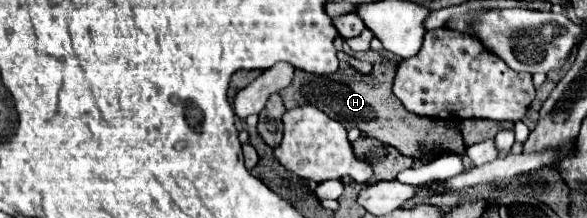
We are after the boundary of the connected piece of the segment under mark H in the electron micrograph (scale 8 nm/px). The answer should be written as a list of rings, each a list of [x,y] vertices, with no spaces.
[[[385,61],[375,63],[373,71],[369,75],[361,75],[359,71],[353,71],[349,67],[349,75],[311,75],[303,73],[301,69],[295,71],[295,77],[287,89],[281,91],[283,103],[287,109],[299,107],[299,105],[315,105],[323,113],[327,113],[331,119],[337,119],[343,123],[347,129],[357,127],[365,137],[379,139],[387,145],[393,145],[401,153],[413,157],[413,159],[427,159],[447,155],[447,153],[457,153],[465,161],[465,169],[473,167],[469,157],[465,155],[465,145],[461,139],[459,129],[449,127],[447,121],[443,119],[429,119],[429,117],[419,117],[411,115],[403,103],[393,95],[393,77],[397,71],[395,61]]]

